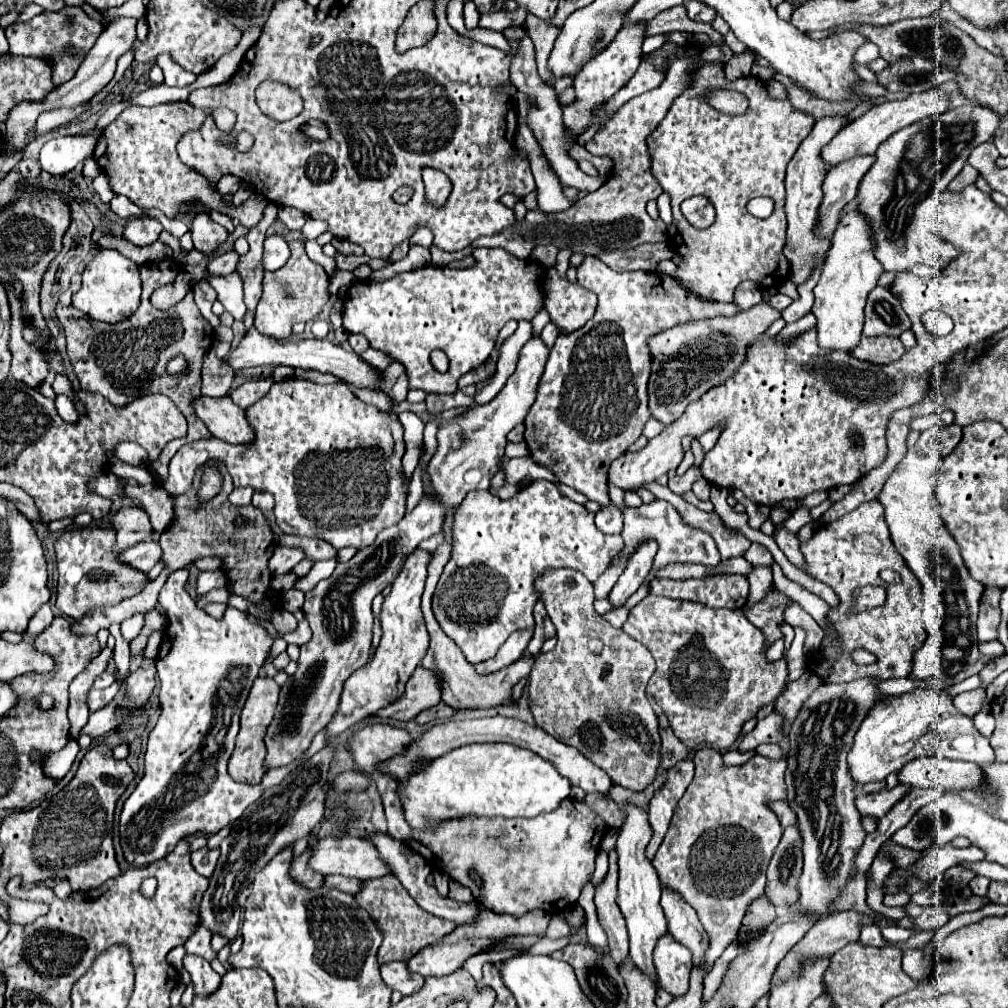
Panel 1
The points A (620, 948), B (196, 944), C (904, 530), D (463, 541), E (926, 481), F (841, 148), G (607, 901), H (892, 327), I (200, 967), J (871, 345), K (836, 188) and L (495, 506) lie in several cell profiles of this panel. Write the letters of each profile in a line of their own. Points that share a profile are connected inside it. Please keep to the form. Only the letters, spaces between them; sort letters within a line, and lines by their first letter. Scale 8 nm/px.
A G
B
C E
D L
F
H
I
J
K

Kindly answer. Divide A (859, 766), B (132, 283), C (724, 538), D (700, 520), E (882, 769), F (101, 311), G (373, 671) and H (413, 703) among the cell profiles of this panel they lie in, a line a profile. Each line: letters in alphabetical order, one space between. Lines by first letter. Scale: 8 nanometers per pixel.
A E
B F
C D
G
H

